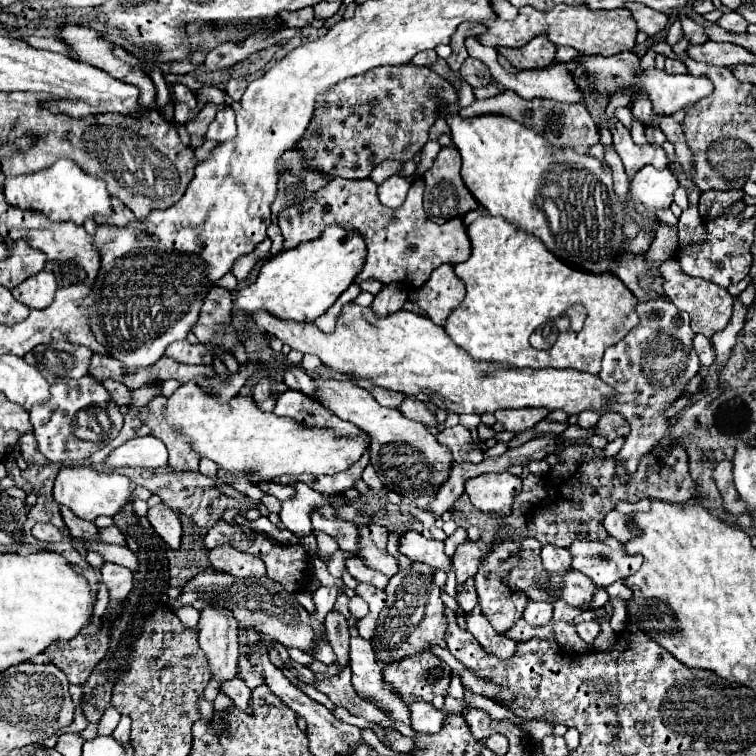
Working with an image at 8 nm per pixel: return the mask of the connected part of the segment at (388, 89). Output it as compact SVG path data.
M410 62L398 66L378 66L366 74L358 74L330 86L330 90L318 98L314 118L310 120L302 140L296 144L296 150L304 152L304 164L310 170L318 170L328 178L342 176L350 180L364 180L370 178L374 166L384 160L412 160L414 154L420 152L428 142L428 130L436 122L440 108L456 100L454 86L426 66L412 66Z

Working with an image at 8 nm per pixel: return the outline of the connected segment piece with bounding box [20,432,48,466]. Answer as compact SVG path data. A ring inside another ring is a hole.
M28 432L20 438L20 452L22 452L22 458L28 462L28 464L46 464L48 460L42 458L42 454L38 452L38 444L36 444L36 438Z

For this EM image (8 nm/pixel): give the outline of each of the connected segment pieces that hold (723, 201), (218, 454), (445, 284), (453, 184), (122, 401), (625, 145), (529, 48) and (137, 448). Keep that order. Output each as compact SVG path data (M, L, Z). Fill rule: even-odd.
M708 190L700 196L700 214L704 220L716 218L726 206L732 206L734 202L744 198L744 190ZM706 206L706 212L704 212Z
M194 382L182 384L170 398L164 410L170 426L180 428L194 442L200 456L208 456L218 466L230 470L234 476L258 474L260 478L278 478L284 474L326 474L334 476L348 470L360 460L370 446L370 436L354 438L336 436L334 430L322 426L306 426L294 418L282 418L274 412L262 412L254 398L234 396L230 404L218 402L212 392Z
M442 264L424 286L410 292L410 300L416 302L434 324L444 326L450 312L464 300L464 294L466 288L454 274L454 264Z
M442 148L434 166L424 174L426 176L426 190L424 190L424 210L426 216L436 222L436 224L444 224L450 218L456 216L464 216L470 210L478 208L478 202L474 200L474 196L470 194L470 190L466 190L462 178L460 178L460 154L456 148Z
M104 380L102 384L106 384L106 390L112 394L114 402L118 406L130 406L132 404L132 392L124 384L114 382L114 380Z
M610 118L606 122L608 130L612 132L612 140L614 140L614 148L618 152L618 156L622 158L622 164L626 168L626 174L632 178L642 166L646 164L654 164L658 168L662 166L668 166L668 158L666 158L666 152L660 148L660 146L652 146L652 144L644 144L644 146L638 146L634 144L632 136L630 136L630 130L618 122L616 118Z
M544 34L530 40L524 48L498 48L498 52L518 70L544 70L554 62L556 46Z
M140 436L118 446L108 458L108 470L122 466L144 466L144 468L164 468L168 462L168 450L164 442L156 436Z

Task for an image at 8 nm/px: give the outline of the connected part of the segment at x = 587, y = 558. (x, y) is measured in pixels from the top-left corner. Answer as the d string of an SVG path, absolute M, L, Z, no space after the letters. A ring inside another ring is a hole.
M608 538L606 542L574 542L570 554L572 568L586 574L602 588L628 578L642 566L642 556L628 554L616 538Z

